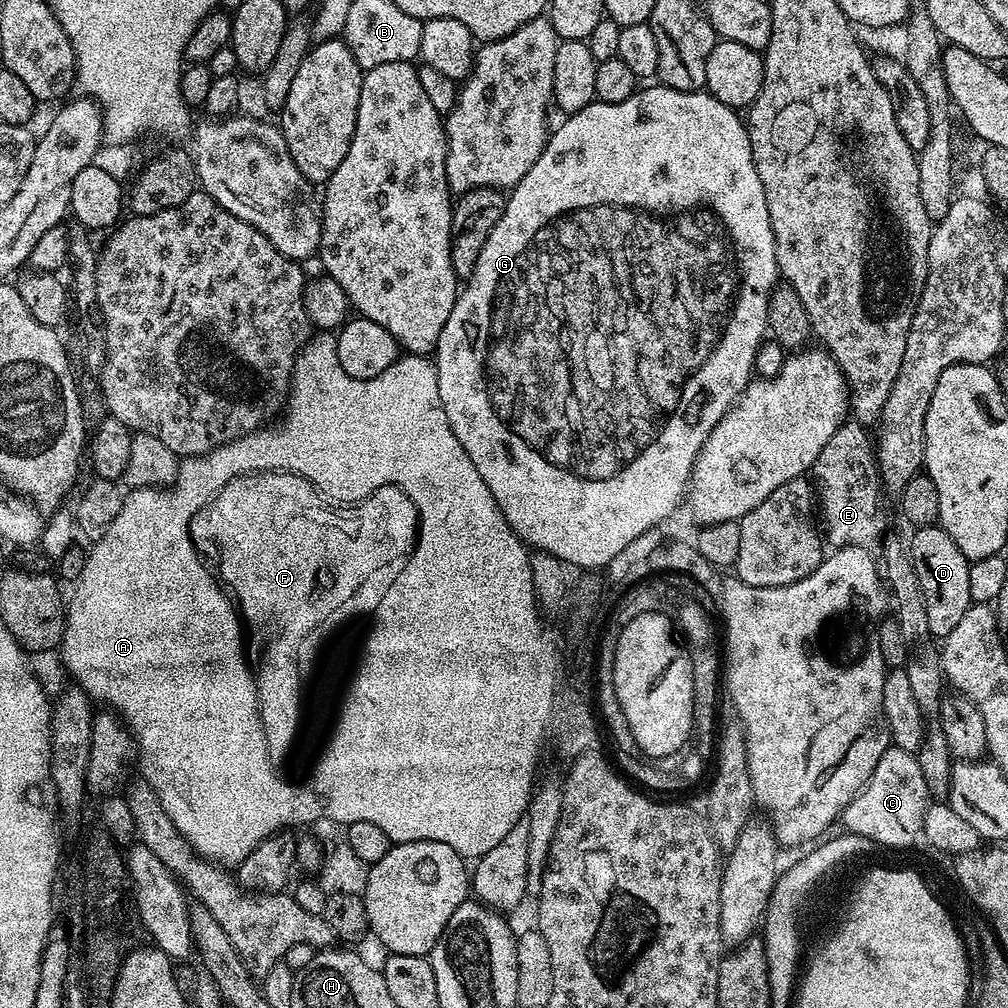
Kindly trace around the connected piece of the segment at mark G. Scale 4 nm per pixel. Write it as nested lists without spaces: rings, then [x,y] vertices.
[[[655,86],[641,87],[630,98],[622,102],[602,102],[596,100],[587,104],[582,110],[571,113],[568,120],[560,129],[549,135],[542,154],[526,170],[526,174],[516,184],[516,187],[507,193],[504,201],[504,216],[498,218],[494,230],[490,230],[490,238],[486,238],[486,246],[482,246],[482,254],[478,254],[478,262],[474,266],[472,275],[467,277],[468,284],[459,289],[454,310],[450,310],[450,318],[446,318],[446,326],[442,326],[442,334],[436,343],[434,363],[438,374],[438,395],[442,398],[442,410],[446,410],[446,418],[450,422],[450,430],[454,430],[454,438],[462,442],[462,450],[474,462],[474,470],[482,474],[482,482],[490,486],[490,494],[494,494],[494,502],[502,510],[508,525],[514,530],[519,540],[523,540],[529,549],[540,549],[560,560],[570,563],[579,570],[598,568],[604,570],[612,558],[619,553],[638,535],[646,530],[663,525],[663,520],[681,506],[685,499],[692,467],[698,454],[703,450],[703,443],[707,436],[718,426],[718,422],[728,412],[728,409],[737,400],[749,381],[753,379],[756,366],[756,355],[768,332],[768,303],[772,297],[772,289],[777,287],[780,267],[776,261],[776,243],[774,230],[770,226],[770,210],[766,210],[766,190],[762,190],[762,178],[758,178],[758,170],[754,166],[754,154],[750,146],[748,129],[745,121],[738,117],[737,109],[718,102],[709,92],[683,92],[673,88]]]

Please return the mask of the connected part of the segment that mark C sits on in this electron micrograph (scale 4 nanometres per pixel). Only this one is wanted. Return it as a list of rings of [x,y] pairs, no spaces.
[[[889,746],[878,758],[874,774],[862,791],[846,806],[842,824],[847,831],[866,838],[884,848],[908,848],[921,839],[924,830],[924,815],[930,803],[930,793],[922,768],[913,753],[895,746]]]

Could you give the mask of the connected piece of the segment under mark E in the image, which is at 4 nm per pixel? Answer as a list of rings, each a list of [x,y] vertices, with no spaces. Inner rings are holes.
[[[855,420],[845,421],[826,442],[810,471],[818,527],[824,542],[833,549],[850,544],[871,545],[878,532],[874,520],[878,510],[880,478],[874,444],[867,432]]]

